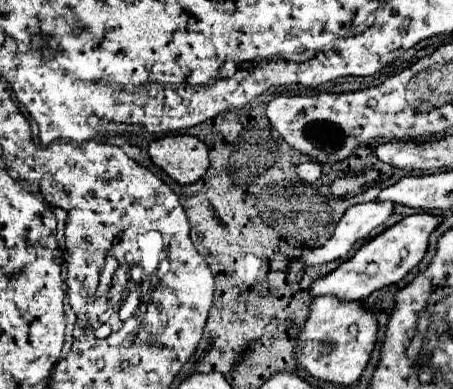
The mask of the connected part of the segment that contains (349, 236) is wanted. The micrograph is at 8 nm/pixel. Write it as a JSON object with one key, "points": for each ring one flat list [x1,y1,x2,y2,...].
{"points":[[370,201,350,207,342,215,332,237,322,247,304,249,300,255,300,263,318,265,318,263,330,263,334,259,346,257,360,239,366,239,372,229,376,229,390,217,392,209,394,203,382,203,382,201]]}

